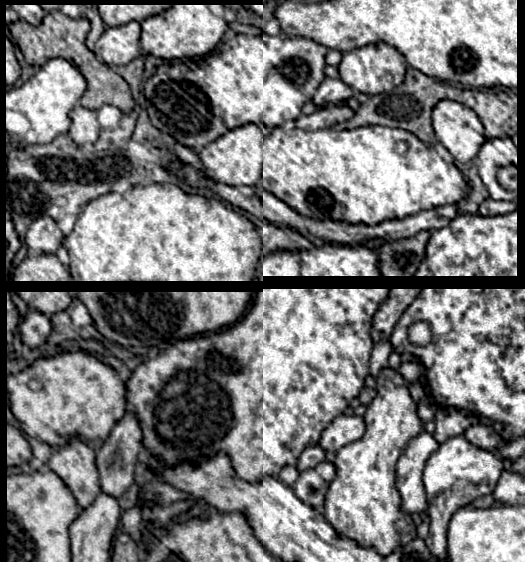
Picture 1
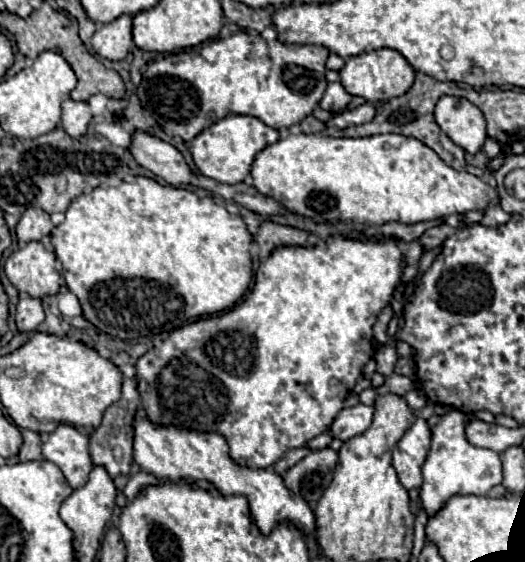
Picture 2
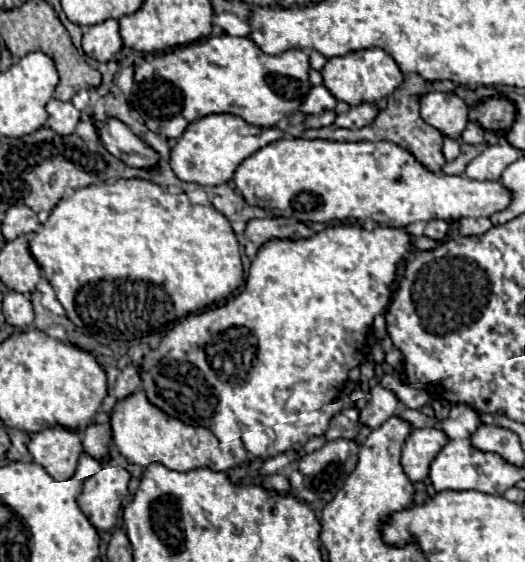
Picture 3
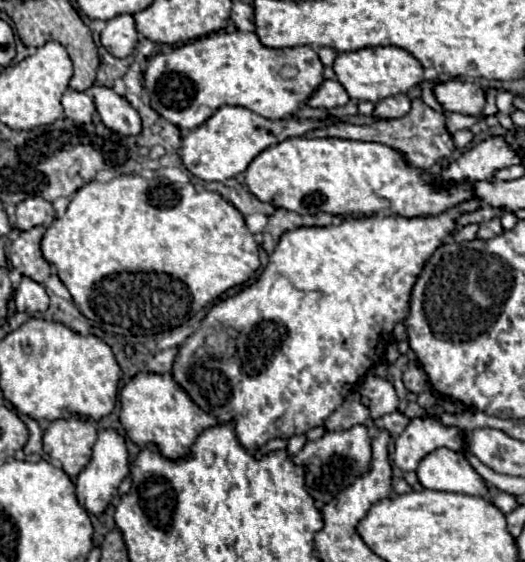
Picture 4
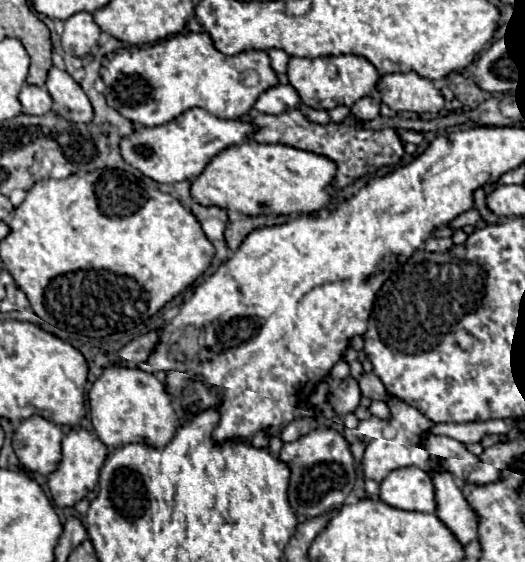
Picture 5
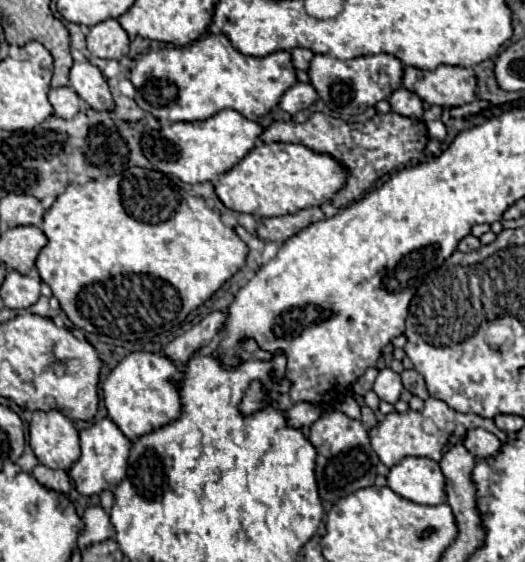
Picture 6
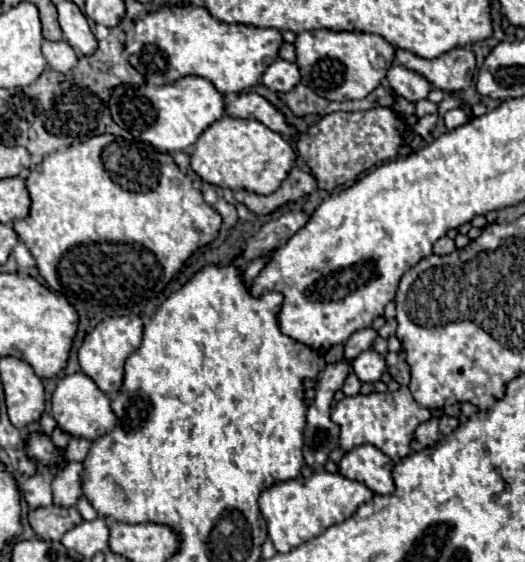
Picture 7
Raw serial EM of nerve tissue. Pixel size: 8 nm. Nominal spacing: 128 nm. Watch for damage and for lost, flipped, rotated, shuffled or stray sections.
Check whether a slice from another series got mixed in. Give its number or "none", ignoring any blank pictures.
none

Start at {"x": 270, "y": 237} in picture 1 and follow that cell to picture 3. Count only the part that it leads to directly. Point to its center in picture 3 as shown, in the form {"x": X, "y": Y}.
{"x": 260, "y": 231}

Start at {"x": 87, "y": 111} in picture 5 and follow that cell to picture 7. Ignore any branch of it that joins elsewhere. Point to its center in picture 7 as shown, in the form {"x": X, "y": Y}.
{"x": 77, "y": 32}

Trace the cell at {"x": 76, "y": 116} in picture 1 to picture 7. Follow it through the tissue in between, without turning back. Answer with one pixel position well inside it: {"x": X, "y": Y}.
{"x": 61, "y": 57}

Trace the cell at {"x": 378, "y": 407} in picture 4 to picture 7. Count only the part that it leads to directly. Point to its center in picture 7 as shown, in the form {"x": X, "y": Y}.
{"x": 369, "y": 368}

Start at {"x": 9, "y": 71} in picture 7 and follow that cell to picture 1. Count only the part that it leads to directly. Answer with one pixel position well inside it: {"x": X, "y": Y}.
{"x": 47, "y": 100}

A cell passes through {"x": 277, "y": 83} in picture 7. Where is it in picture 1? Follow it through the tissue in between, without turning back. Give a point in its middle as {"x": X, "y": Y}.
{"x": 333, "y": 92}

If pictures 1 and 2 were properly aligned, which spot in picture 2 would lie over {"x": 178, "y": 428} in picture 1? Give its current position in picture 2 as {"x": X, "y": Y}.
{"x": 171, "y": 417}

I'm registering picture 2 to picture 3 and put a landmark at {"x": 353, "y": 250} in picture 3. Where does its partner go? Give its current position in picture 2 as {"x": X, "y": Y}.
{"x": 364, "y": 248}

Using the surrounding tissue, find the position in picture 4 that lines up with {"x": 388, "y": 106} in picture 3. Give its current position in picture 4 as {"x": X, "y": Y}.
{"x": 407, "y": 101}

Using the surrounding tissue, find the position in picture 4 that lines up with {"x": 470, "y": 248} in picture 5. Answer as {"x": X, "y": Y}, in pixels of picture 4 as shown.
{"x": 512, "y": 240}

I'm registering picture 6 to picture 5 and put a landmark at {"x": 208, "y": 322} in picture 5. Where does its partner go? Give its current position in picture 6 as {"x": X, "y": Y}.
{"x": 245, "y": 323}

